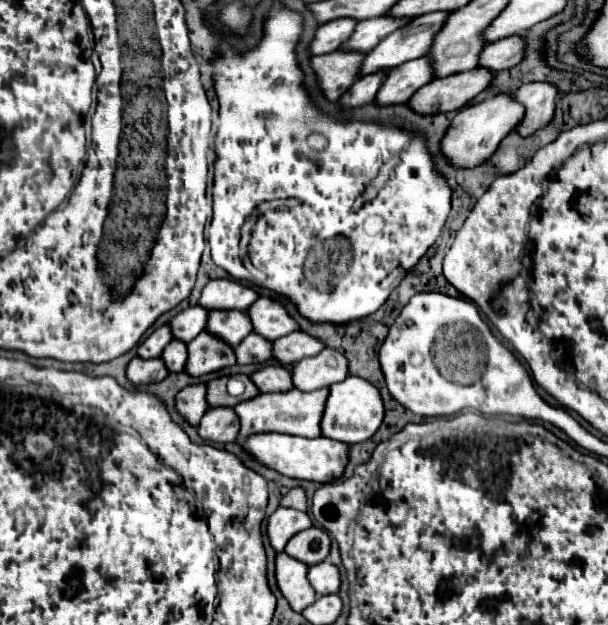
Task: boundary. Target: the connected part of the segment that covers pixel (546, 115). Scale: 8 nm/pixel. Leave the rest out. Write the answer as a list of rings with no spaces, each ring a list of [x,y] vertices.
[[[540,81],[526,83],[518,91],[514,91],[514,97],[518,101],[522,101],[522,105],[526,107],[526,117],[518,125],[518,133],[522,137],[528,137],[536,129],[540,129],[548,121],[552,121],[558,87],[554,83],[540,83]]]

